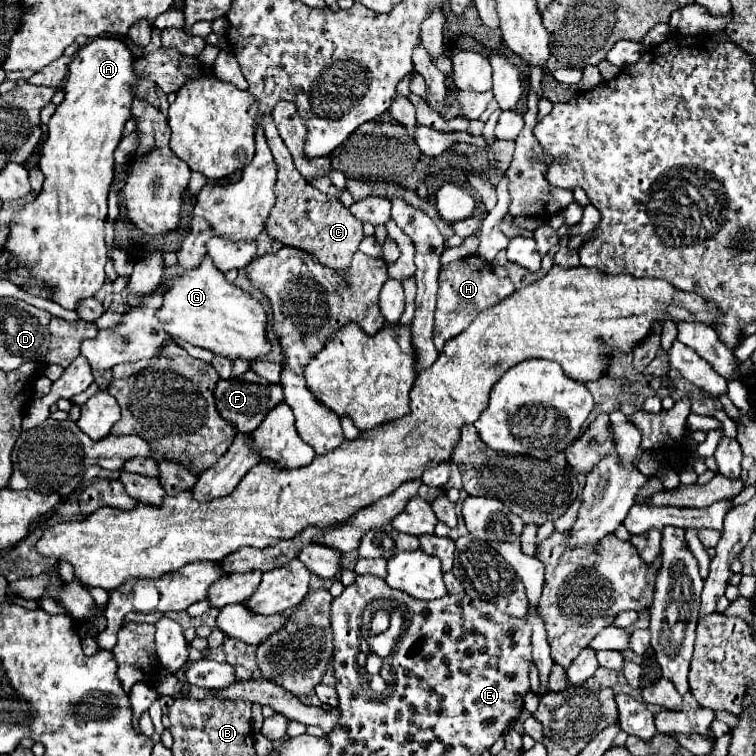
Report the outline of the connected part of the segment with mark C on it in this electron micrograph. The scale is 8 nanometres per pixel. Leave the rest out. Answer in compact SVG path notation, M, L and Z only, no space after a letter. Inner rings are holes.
M271 117L263 119L263 127L265 127L265 137L269 141L275 163L279 167L277 185L275 185L277 203L271 209L271 215L267 219L269 235L283 245L297 247L297 249L303 249L303 251L315 255L323 265L343 273L351 265L351 257L365 237L361 221L355 215L351 215L351 211L337 197L329 197L329 195L321 193L311 183L307 183L303 179L303 175L299 175L299 171L293 163L293 157L287 151L283 139L279 137L277 127Z

